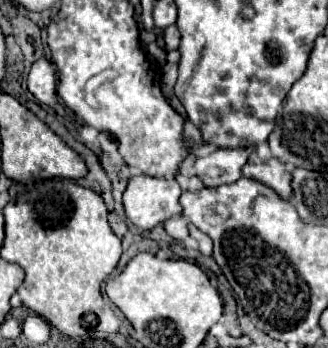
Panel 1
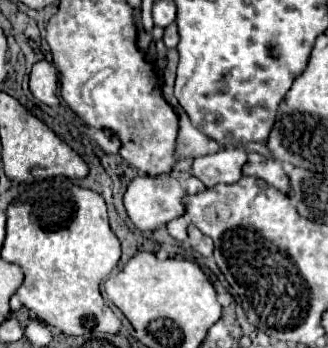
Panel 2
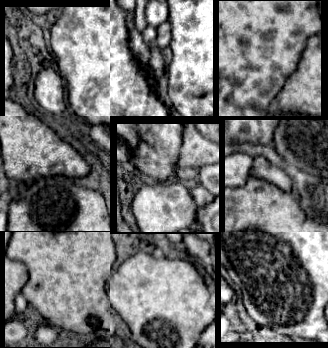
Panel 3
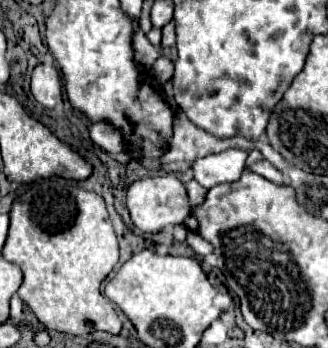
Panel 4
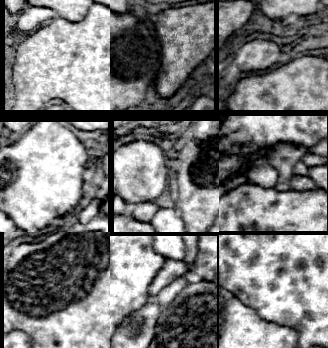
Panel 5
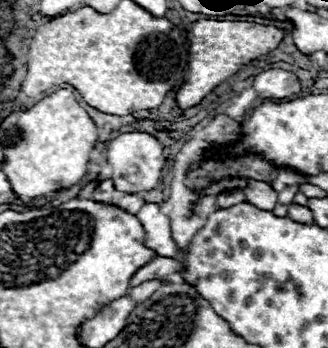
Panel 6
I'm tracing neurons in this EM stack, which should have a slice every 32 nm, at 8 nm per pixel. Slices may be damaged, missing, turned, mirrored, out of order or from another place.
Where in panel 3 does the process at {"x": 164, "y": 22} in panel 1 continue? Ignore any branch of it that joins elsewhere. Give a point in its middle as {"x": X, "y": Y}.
{"x": 158, "y": 10}

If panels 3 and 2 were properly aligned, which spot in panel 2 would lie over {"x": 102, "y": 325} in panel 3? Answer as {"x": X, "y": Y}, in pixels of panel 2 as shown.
{"x": 97, "y": 327}

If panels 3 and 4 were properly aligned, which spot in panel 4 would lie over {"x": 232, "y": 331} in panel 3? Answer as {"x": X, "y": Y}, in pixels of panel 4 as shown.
{"x": 230, "y": 337}

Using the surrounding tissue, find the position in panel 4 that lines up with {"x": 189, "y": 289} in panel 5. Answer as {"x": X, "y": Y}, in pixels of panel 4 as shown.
{"x": 274, "y": 142}

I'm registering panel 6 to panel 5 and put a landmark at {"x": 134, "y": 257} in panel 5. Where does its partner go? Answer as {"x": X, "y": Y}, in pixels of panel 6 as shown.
{"x": 120, "y": 246}

